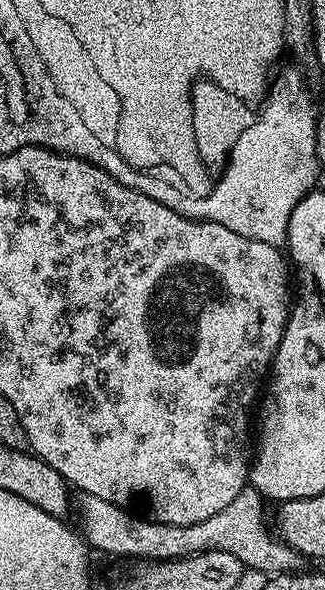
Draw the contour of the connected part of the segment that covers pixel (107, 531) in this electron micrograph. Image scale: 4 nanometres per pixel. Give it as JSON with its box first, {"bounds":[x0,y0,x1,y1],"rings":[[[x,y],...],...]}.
{"bounds":[76,486,303,574],"rings":[[[247,486],[240,490],[240,494],[236,494],[236,498],[232,498],[232,502],[228,502],[228,506],[224,506],[224,510],[220,510],[220,514],[212,514],[212,518],[204,518],[204,522],[196,522],[192,526],[161,524],[112,502],[104,502],[104,498],[85,494],[77,497],[76,512],[78,508],[82,539],[93,551],[95,548],[96,551],[107,552],[110,556],[131,556],[131,561],[145,562],[179,560],[181,556],[220,550],[236,554],[243,569],[251,568],[267,574],[297,573],[303,567],[303,556],[278,539],[268,520],[266,525],[266,520],[262,517],[262,504],[264,505],[263,496],[254,487]]]}

